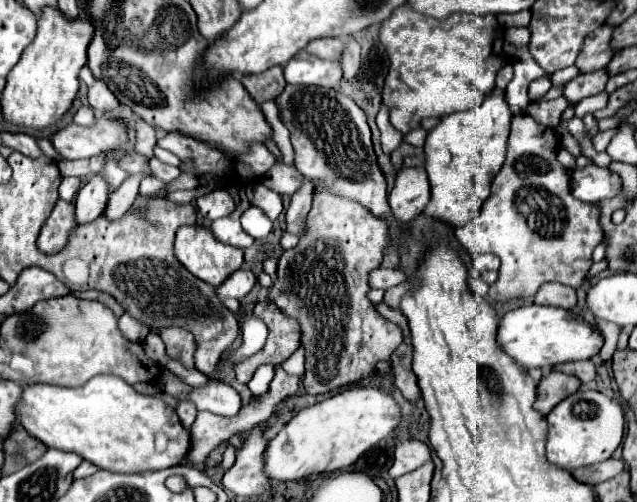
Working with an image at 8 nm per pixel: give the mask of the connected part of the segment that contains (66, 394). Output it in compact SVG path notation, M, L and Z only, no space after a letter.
M96 375L80 387L28 385L16 409L22 427L62 451L74 451L100 469L116 473L144 473L180 465L190 451L190 431L180 423L174 407L160 397L142 395L114 375Z

